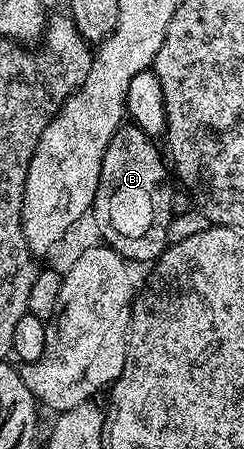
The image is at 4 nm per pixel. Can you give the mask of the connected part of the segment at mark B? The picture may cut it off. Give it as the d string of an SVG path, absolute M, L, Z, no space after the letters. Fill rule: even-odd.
M125 121L120 124L120 128L110 137L110 145L106 145L106 157L102 157L102 173L98 177L98 189L94 193L90 212L90 219L96 222L104 238L101 240L133 264L151 264L159 259L170 242L168 230L174 218L174 179L156 143L153 136L146 134L135 123Z

